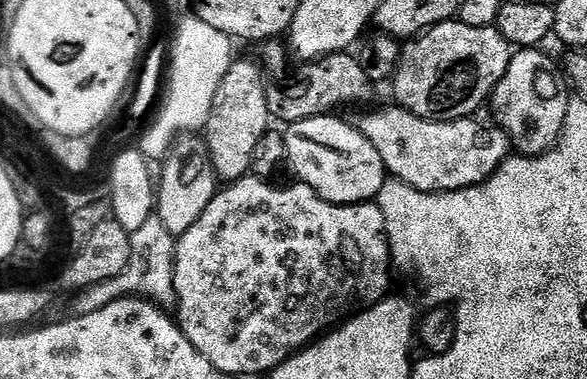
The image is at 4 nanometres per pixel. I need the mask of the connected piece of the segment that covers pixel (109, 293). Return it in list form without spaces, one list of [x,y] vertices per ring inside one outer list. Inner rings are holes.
[[[152,217],[141,225],[141,229],[131,232],[131,248],[129,249],[129,265],[117,273],[109,281],[101,281],[101,285],[93,285],[78,292],[71,303],[70,314],[88,315],[97,313],[97,309],[105,309],[118,299],[150,299],[157,307],[171,309],[176,306],[175,286],[173,285],[173,269],[175,268],[175,240],[176,236],[161,225],[157,217]]]

